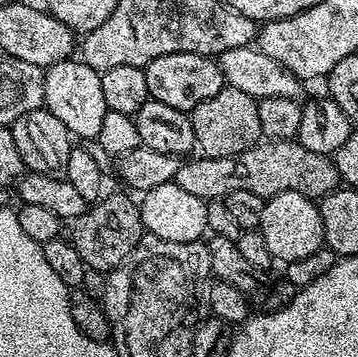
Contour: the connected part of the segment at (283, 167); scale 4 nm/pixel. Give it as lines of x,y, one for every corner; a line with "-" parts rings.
261,140
246,152
238,152
234,156
192,156
181,161
174,181
178,188
190,192
190,196
205,200
224,200
234,192
252,192
265,200
282,192
298,192
319,200
341,185
335,161
329,155
310,152
310,148
298,140

